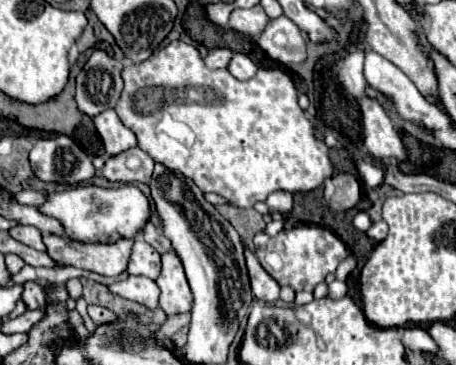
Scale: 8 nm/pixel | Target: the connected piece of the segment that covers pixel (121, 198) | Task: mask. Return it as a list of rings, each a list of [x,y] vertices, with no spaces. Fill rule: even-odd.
[[[79,184],[65,192],[49,194],[47,202],[39,210],[47,216],[57,218],[63,224],[65,234],[79,242],[115,242],[117,238],[133,238],[149,220],[149,202],[133,184],[121,188],[99,188]]]

